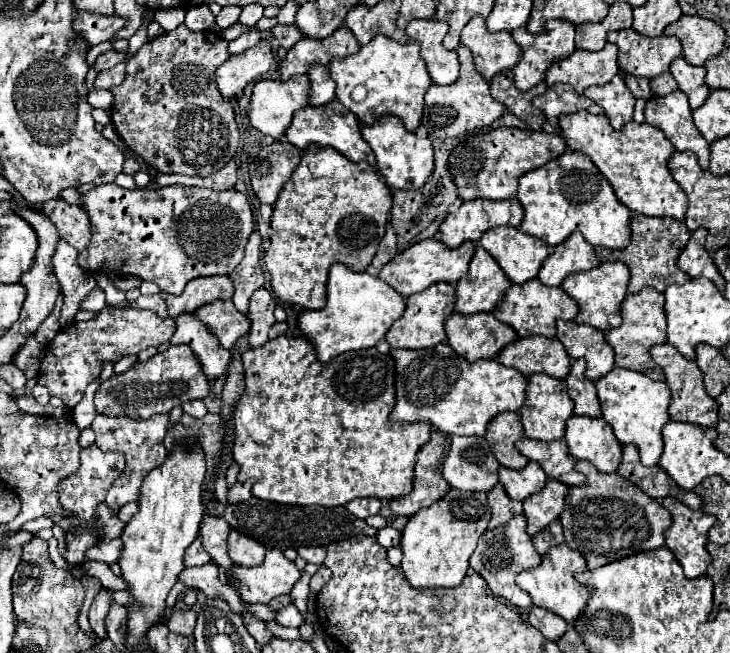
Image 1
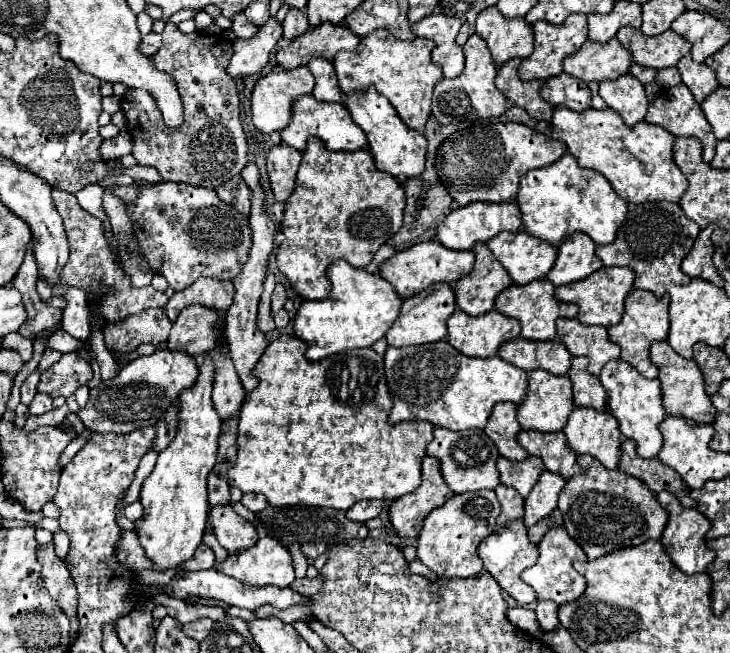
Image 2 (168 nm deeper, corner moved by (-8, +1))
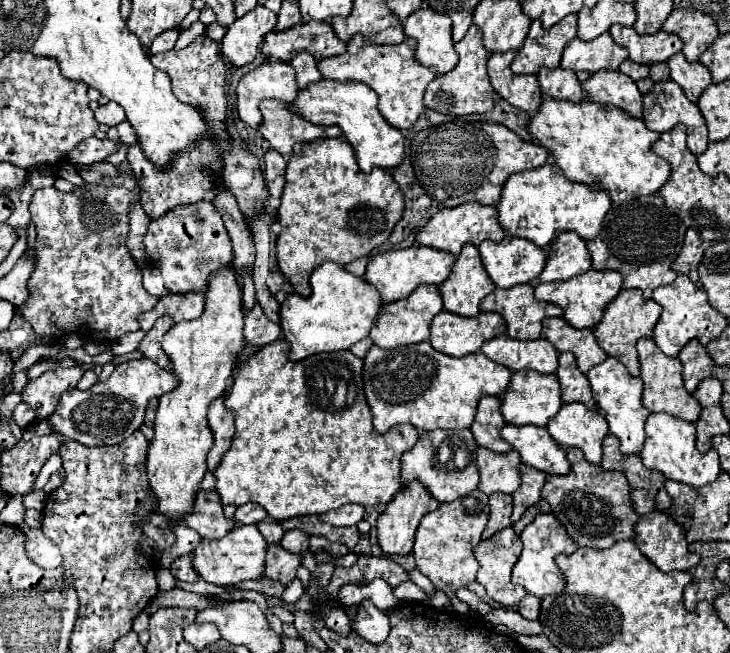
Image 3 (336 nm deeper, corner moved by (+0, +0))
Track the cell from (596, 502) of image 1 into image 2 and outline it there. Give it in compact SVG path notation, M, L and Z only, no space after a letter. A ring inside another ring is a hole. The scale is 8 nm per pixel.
M579 455L577 461L585 467L585 473L567 481L559 495L559 511L563 513L567 533L581 545L589 561L663 535L667 511L659 505L643 481L623 473L621 469L605 469L591 455Z

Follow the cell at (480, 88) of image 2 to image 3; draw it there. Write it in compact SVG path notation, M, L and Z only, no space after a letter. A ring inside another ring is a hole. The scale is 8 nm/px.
M473 24L465 38L461 42L455 44L455 50L459 54L459 64L443 74L437 76L425 90L425 106L433 108L441 114L455 114L455 116L463 116L463 114L483 114L487 110L491 110L493 102L495 102L495 90L491 88L489 76L487 76L487 58L489 52L483 46L481 40L481 30Z

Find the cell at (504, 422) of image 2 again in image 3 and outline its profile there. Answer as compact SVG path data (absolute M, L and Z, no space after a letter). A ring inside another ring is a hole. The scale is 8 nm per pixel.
M483 396L479 400L477 414L471 424L471 432L479 446L501 454L501 452L507 452L511 444L499 436L499 430L505 426L505 420L499 408L501 408L501 400L497 396Z

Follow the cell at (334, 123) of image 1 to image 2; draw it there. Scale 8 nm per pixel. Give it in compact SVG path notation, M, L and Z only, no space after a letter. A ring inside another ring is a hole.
M305 95L293 103L293 119L291 123L279 133L283 143L303 151L309 137L319 137L329 151L357 151L367 149L367 139L363 129L351 119L351 113L343 103L319 103L311 95Z

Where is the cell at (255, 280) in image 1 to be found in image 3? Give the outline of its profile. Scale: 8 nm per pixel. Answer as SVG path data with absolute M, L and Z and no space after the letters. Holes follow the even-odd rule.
M255 304L255 308L251 312L245 314L245 328L243 328L243 336L249 344L253 346L265 346L269 342L275 342L281 334L281 326L271 322L259 304Z

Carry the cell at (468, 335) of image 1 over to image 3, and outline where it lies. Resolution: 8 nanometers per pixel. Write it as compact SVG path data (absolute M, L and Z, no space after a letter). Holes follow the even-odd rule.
M443 310L431 322L429 342L447 356L465 356L479 352L483 342L505 334L505 330L507 326L497 312L479 312L475 318L465 318Z

